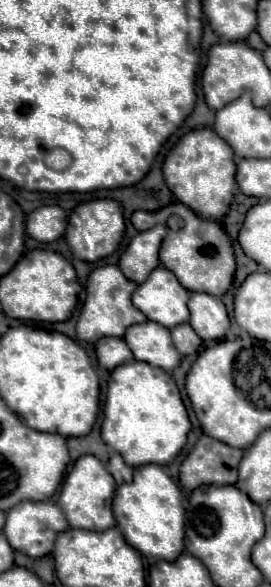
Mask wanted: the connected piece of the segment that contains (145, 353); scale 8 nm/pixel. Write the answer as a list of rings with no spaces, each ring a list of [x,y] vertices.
[[[144,322],[128,328],[124,340],[136,360],[148,362],[166,372],[172,372],[182,360],[180,352],[176,352],[172,344],[170,330],[156,322]]]

